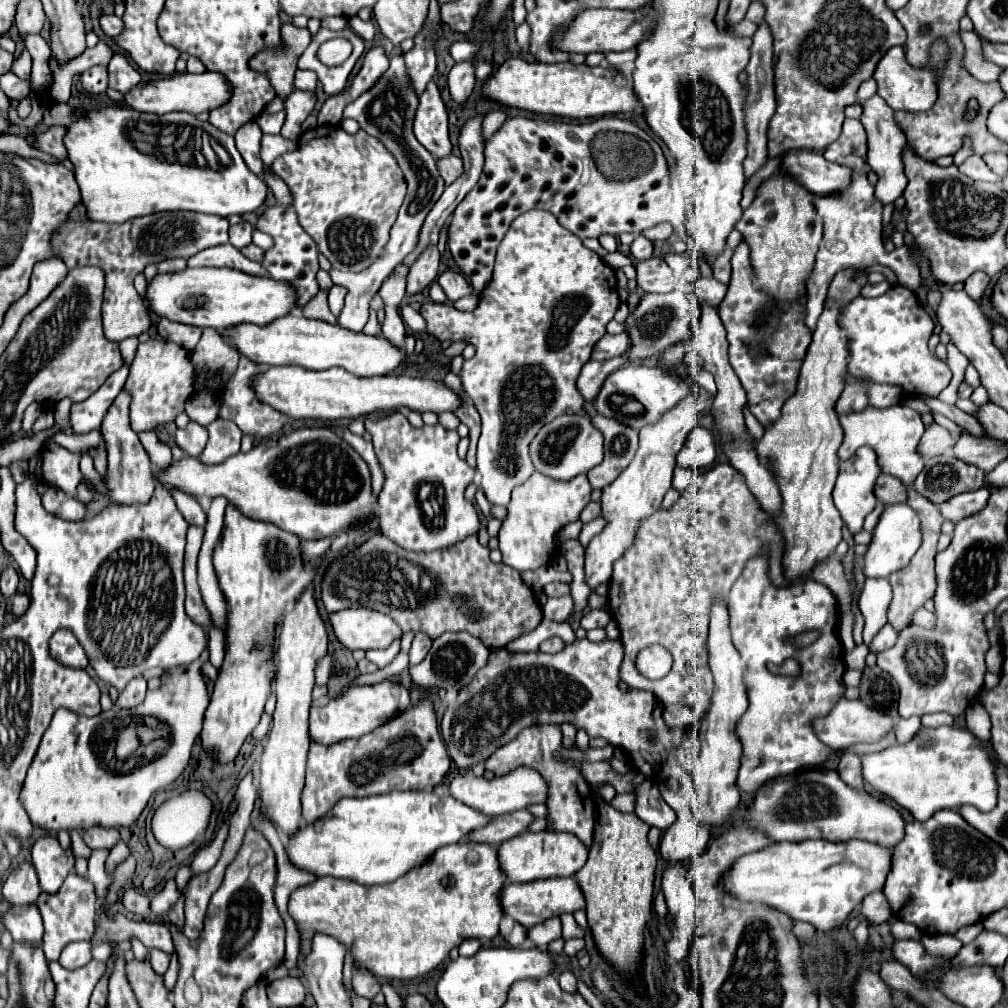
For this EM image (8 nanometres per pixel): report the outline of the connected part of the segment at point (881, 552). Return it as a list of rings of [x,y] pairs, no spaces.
[[[886,505],[884,513],[878,519],[878,525],[872,533],[872,541],[864,555],[864,575],[868,579],[882,579],[890,577],[894,571],[908,565],[916,549],[920,547],[920,519],[916,517],[914,509],[904,505]]]

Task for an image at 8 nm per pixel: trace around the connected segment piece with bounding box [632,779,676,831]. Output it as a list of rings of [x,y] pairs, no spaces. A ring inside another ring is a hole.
[[[642,781],[632,791],[636,795],[636,815],[648,825],[668,829],[676,821],[676,813],[666,805],[658,787],[652,781]]]

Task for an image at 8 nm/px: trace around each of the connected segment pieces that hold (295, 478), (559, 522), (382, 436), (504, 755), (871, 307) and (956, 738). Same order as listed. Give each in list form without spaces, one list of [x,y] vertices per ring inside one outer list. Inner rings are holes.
[[[326,427],[260,439],[248,453],[232,455],[222,463],[202,463],[198,457],[184,455],[166,469],[154,469],[154,477],[196,499],[226,497],[242,515],[274,523],[300,539],[338,535],[376,511],[368,467],[348,443]]]
[[[534,473],[524,485],[512,491],[512,501],[508,503],[508,515],[502,521],[498,541],[502,551],[502,561],[516,571],[540,569],[550,565],[552,555],[556,551],[556,535],[558,531],[576,521],[580,511],[590,501],[590,483],[586,475],[574,477],[572,481],[556,481],[542,473]]]
[[[402,413],[380,419],[366,417],[366,431],[372,435],[372,445],[386,479],[378,497],[378,515],[380,529],[388,539],[408,551],[428,553],[478,531],[476,509],[464,501],[464,489],[472,483],[474,469],[456,453],[460,441],[456,431],[448,431],[442,425],[416,429]],[[424,503],[430,505],[430,513],[424,511]],[[418,533],[426,533],[426,537],[416,537]]]
[[[530,725],[530,727],[526,727],[526,729],[522,729],[508,745],[504,745],[502,749],[498,749],[492,757],[488,757],[488,761],[486,761],[486,769],[490,769],[494,775],[498,775],[498,777],[502,777],[502,775],[508,775],[510,771],[514,771],[516,767],[530,767],[530,769],[536,769],[542,777],[544,777],[544,781],[546,781],[546,785],[548,785],[548,799],[546,799],[546,807],[548,807],[548,815],[546,815],[546,819],[548,819],[548,831],[568,831],[568,833],[572,833],[572,835],[576,835],[586,847],[590,847],[592,845],[592,839],[594,839],[594,823],[596,823],[596,809],[594,809],[594,801],[592,801],[592,793],[590,793],[590,785],[588,785],[588,781],[584,779],[584,777],[580,777],[580,773],[578,773],[578,769],[574,767],[574,763],[570,761],[570,763],[558,763],[556,759],[554,759],[554,755],[566,755],[566,757],[570,757],[572,761],[580,761],[580,759],[586,759],[586,761],[606,761],[606,759],[610,759],[612,755],[614,755],[614,747],[602,747],[602,749],[588,749],[586,753],[580,753],[576,747],[574,749],[562,749],[562,731],[560,731],[560,727],[556,727],[556,725]]]
[[[892,287],[888,293],[880,295],[878,299],[864,299],[856,297],[852,303],[846,305],[842,311],[842,323],[840,323],[852,337],[850,341],[850,363],[848,371],[854,377],[866,377],[874,383],[890,383],[900,385],[906,393],[912,395],[932,395],[936,397],[948,383],[950,383],[950,369],[944,361],[936,359],[928,348],[928,341],[934,331],[932,317],[918,305],[914,291],[908,291],[904,287]]]
[[[922,727],[908,743],[894,745],[878,753],[862,755],[862,777],[878,793],[912,813],[916,821],[926,821],[936,811],[974,805],[980,811],[996,807],[994,749],[990,741],[980,741],[960,727]]]

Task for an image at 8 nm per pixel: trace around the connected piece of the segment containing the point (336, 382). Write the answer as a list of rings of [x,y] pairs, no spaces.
[[[268,367],[268,371],[258,373],[250,381],[256,397],[278,409],[292,419],[356,419],[360,415],[408,407],[412,411],[454,411],[460,405],[456,393],[452,393],[444,383],[410,377],[410,375],[384,375],[384,377],[356,377],[344,369],[328,371],[308,371],[302,367]]]

